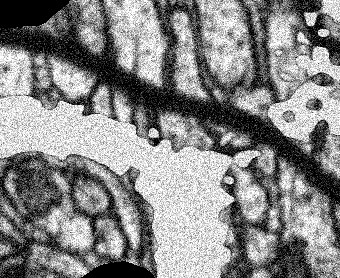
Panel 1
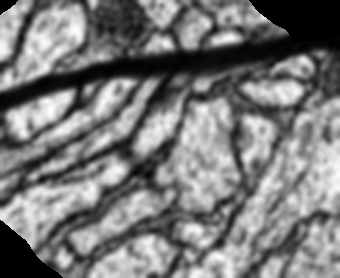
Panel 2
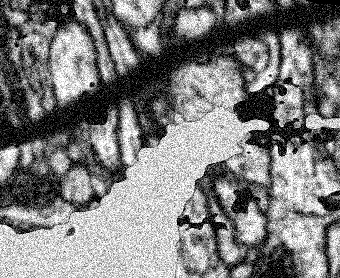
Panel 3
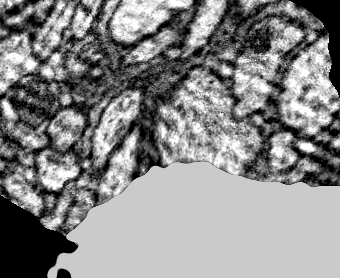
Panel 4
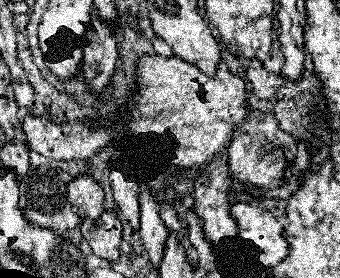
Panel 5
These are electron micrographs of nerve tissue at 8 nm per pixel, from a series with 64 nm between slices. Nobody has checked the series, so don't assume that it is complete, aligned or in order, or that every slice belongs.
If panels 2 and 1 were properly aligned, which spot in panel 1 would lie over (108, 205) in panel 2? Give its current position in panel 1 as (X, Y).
(167, 64)

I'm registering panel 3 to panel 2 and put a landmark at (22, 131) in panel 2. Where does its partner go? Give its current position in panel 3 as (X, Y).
(80, 54)

